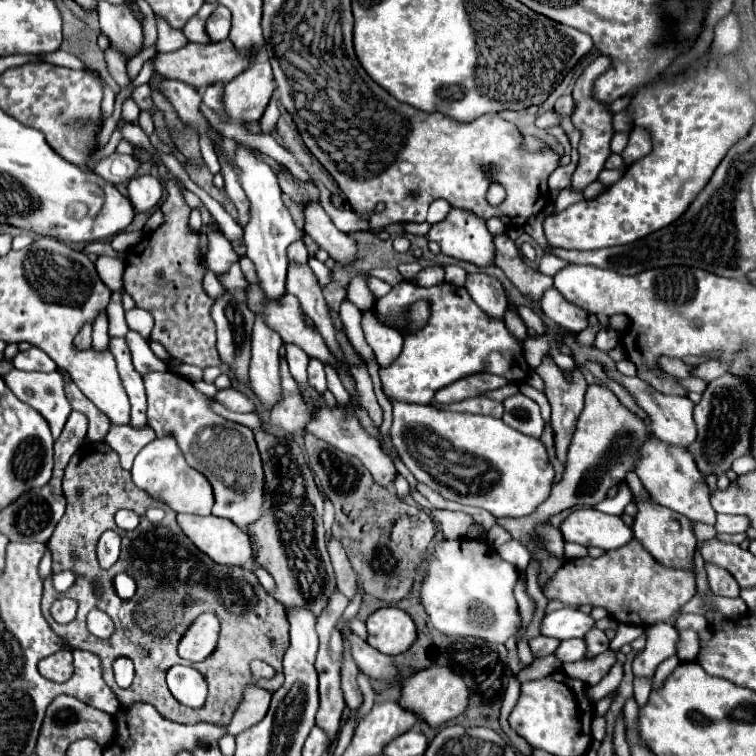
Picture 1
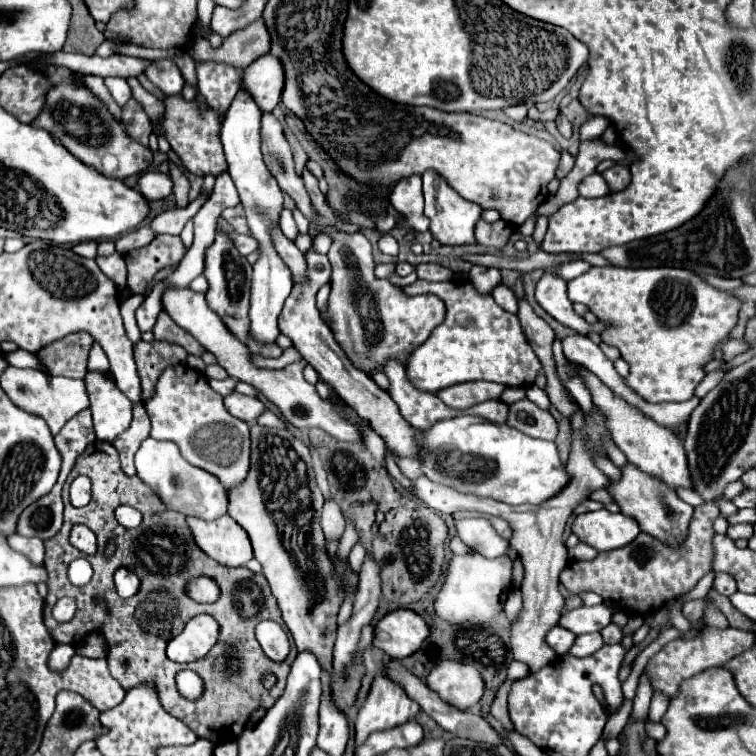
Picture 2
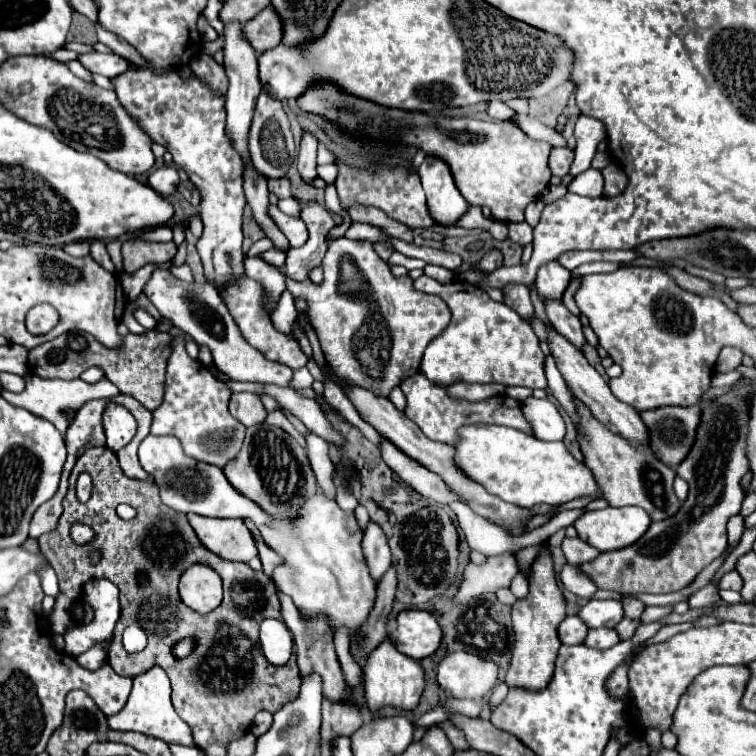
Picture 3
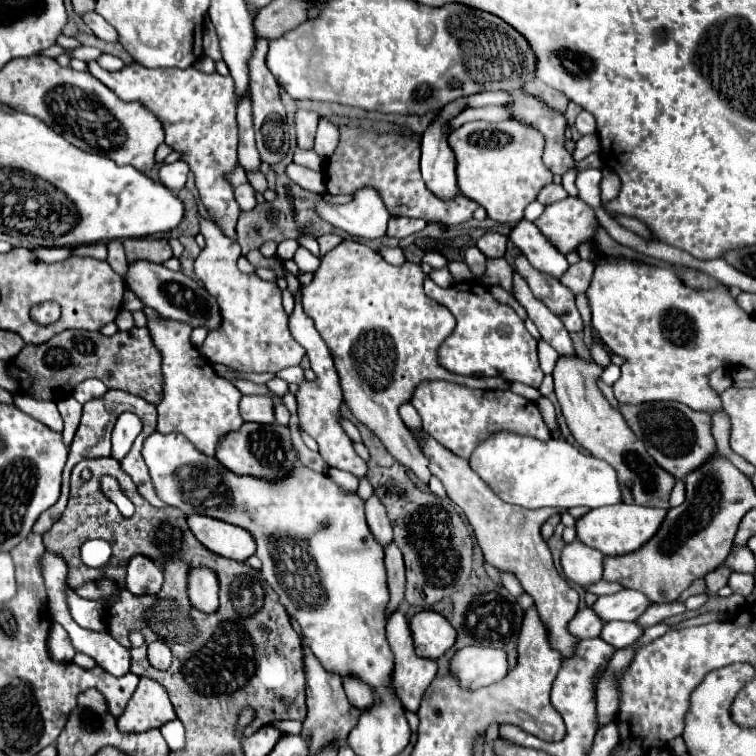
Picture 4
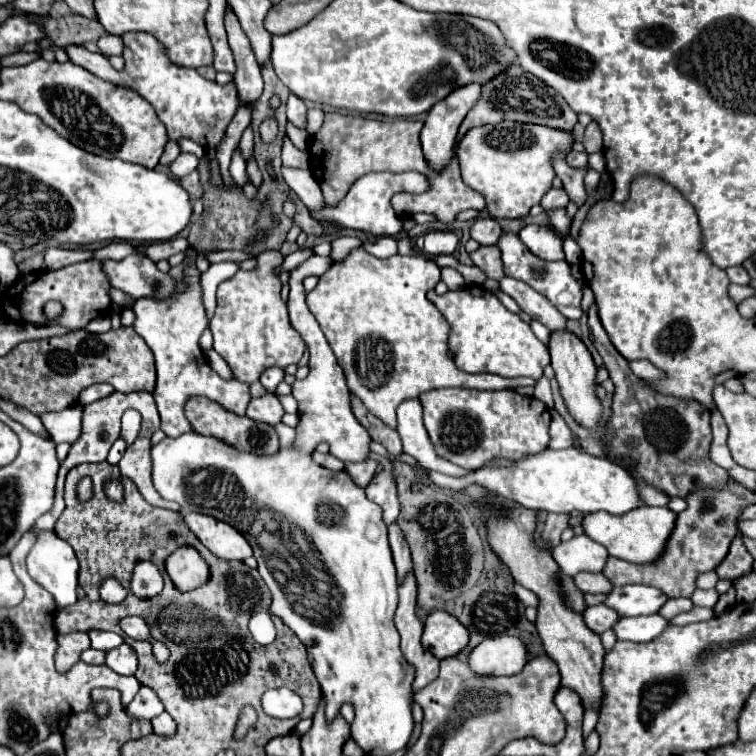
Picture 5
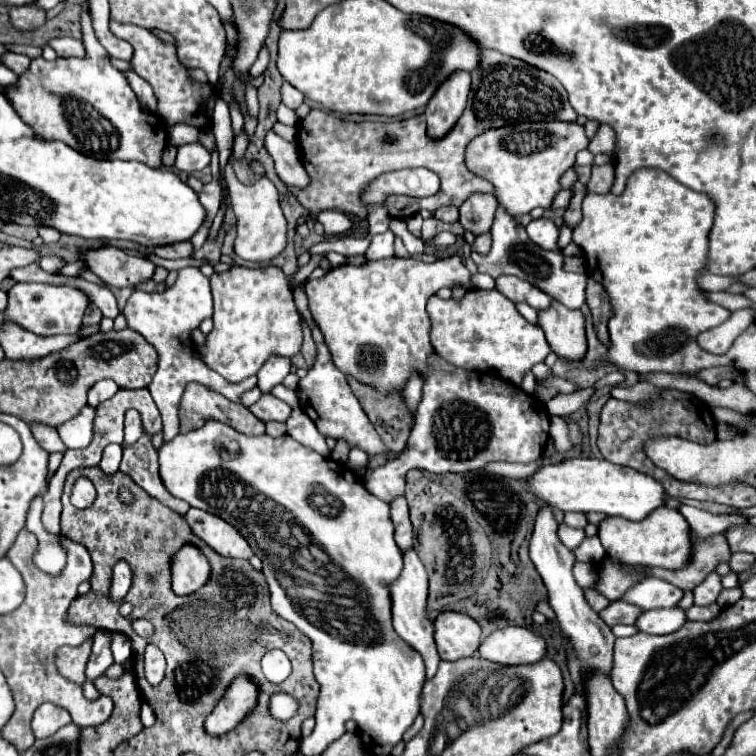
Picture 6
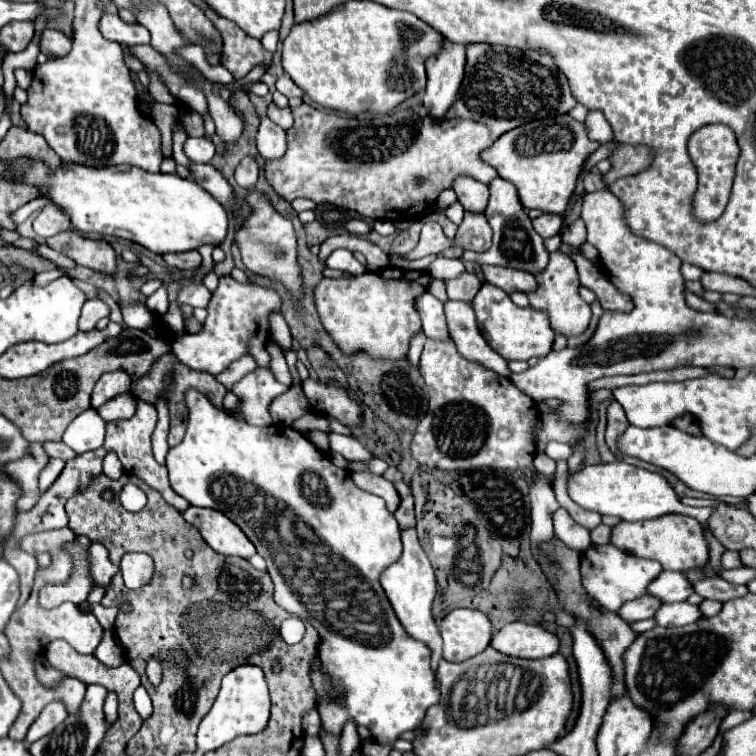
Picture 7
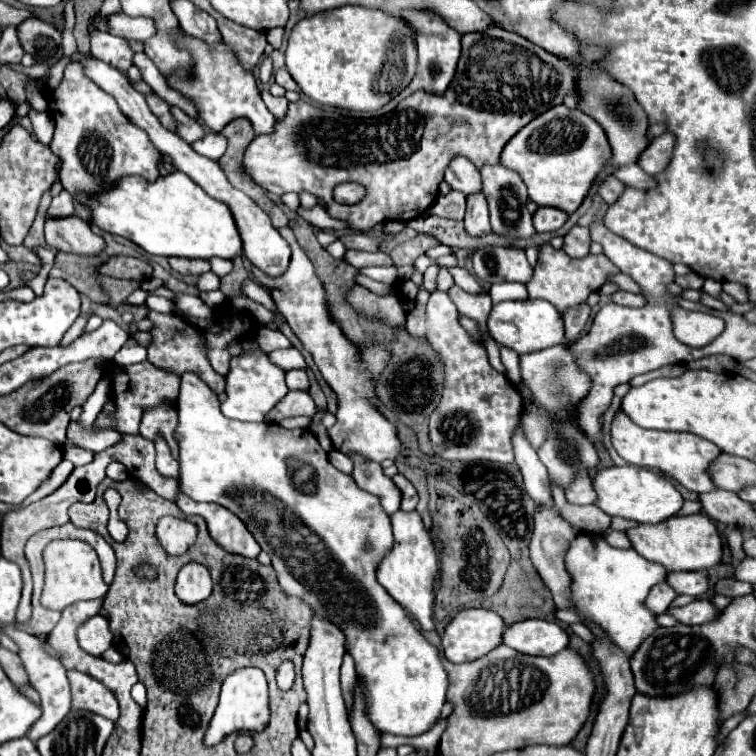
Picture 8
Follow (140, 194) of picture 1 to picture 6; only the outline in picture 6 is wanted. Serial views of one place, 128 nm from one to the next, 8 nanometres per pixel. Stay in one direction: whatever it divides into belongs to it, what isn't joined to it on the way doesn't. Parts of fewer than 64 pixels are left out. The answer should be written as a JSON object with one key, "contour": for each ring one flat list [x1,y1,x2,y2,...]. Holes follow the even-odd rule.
{"contour":[[200,142,178,146,176,168,182,172,198,172,210,164,210,152]]}

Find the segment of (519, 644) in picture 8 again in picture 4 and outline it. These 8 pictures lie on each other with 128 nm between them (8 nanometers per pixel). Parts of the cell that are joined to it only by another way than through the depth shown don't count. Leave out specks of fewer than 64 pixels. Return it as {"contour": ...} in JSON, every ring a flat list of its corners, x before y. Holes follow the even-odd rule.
{"contour":[[470,646,456,652,450,670,460,678,462,688,482,688,502,680,508,672,508,654,502,648]]}

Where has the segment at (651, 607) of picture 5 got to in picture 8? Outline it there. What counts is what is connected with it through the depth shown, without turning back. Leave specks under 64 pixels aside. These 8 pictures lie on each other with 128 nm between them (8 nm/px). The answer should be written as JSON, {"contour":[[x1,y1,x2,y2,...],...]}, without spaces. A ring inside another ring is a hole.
{"contour":[[674,572,668,574,670,586,678,590,678,594,690,594,690,596,702,596,710,590,710,578,706,572]]}

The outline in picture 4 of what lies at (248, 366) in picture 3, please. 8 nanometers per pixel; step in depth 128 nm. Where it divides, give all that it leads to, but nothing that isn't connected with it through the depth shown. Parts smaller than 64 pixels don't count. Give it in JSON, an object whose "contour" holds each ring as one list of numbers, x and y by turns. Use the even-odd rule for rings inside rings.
{"contour":[[134,260,128,264,128,272,124,276,124,284,128,290,132,290,144,306,150,306,158,310,158,314,174,320,186,320,194,328,196,326,206,326,208,330,216,330,220,316,218,316,218,304,214,298,206,292,204,286,194,282,192,278,184,276,182,272,174,272,164,268,162,264,154,264,148,260]]}

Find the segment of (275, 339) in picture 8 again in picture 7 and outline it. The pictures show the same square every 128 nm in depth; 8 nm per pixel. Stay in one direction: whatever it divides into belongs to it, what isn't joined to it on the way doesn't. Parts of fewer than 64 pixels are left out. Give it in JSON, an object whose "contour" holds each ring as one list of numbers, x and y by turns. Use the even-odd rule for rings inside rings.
{"contour":[[282,350,282,354,284,354,284,358,286,358,287,365,292,372,292,384,300,384,302,381,296,369,296,361,298,360,296,352,294,352,294,350]]}

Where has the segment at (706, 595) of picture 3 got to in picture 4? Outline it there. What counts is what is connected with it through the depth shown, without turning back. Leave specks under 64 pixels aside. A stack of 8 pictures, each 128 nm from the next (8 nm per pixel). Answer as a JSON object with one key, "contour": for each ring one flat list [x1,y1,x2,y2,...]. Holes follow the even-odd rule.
{"contour":[[720,566,720,568,712,570,710,574,706,574,704,580,706,580,706,584,708,584,708,594,716,594,722,586,726,586,730,574,732,574,732,570,730,570,728,566]]}

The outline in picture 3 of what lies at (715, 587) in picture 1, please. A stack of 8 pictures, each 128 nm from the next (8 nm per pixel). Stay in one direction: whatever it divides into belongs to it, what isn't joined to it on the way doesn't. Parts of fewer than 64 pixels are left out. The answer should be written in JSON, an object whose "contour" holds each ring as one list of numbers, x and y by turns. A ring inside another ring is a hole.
{"contour":[[732,570,732,572,726,572,722,578,720,578,720,588,724,590,724,588,730,588,730,590,742,590,742,576,736,572,736,570]]}

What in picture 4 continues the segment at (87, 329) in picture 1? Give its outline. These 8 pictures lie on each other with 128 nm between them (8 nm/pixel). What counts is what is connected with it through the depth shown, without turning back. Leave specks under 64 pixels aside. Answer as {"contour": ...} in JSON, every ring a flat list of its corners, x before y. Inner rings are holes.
{"contour":[[138,326,126,332,118,330,114,336,102,336,100,332,88,330,66,330,48,342,26,344,20,354,8,362,8,374,18,382,22,394,36,400,60,400,70,396,72,390,88,378,98,378,108,388,142,396,152,404,162,400,158,350,154,350,146,328]]}

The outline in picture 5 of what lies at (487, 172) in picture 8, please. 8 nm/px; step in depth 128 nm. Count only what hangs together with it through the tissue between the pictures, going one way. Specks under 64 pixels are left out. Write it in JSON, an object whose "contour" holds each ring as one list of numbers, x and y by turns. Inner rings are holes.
{"contour":[[502,232,500,240,498,240,498,248,502,252,502,268,504,274,516,280,526,282,528,286,532,286,536,292,544,294,568,320,578,320,582,316,582,288,584,288,584,280,582,278,574,278,570,272,570,264,566,264,566,260,560,262,548,262,542,260,538,256,534,256,518,238,518,234,514,232]]}

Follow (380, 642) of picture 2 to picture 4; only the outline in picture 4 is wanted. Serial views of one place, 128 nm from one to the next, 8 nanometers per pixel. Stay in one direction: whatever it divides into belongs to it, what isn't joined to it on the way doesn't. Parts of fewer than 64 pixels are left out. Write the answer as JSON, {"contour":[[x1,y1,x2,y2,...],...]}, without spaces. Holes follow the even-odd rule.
{"contour":[[424,610,410,620,416,654,424,658,440,658,456,642,458,632,454,626,438,612]]}

